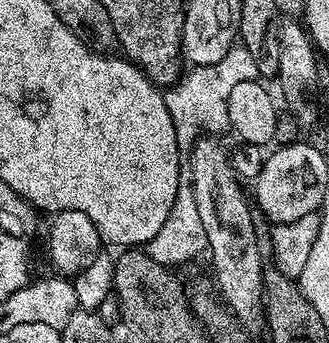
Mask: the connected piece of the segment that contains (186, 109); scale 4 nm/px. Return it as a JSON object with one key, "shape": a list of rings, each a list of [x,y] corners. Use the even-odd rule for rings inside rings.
{"shape":[[[235,45],[227,56],[216,64],[195,66],[181,76],[177,86],[170,85],[162,91],[164,105],[168,105],[168,113],[172,117],[172,125],[176,125],[178,151],[183,157],[189,157],[192,153],[195,139],[203,134],[202,127],[224,127],[224,129],[230,127],[228,99],[232,89],[240,82],[258,78],[258,66],[256,61],[252,61],[250,50],[244,45]]]}

